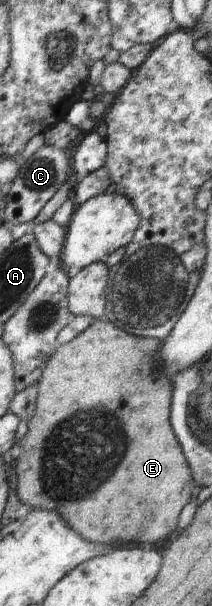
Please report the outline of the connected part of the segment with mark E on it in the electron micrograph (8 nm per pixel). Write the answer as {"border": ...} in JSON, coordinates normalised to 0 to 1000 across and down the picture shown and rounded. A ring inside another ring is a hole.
{"border":[[[509,528],[453,530],[396,548],[358,553],[330,564],[302,566],[264,576],[245,591],[217,599],[179,637],[179,677],[151,691],[127,696],[132,710],[94,726],[90,744],[99,749],[75,756],[85,807],[80,815],[90,825],[113,832],[142,832],[146,838],[236,840],[245,845],[278,848],[283,855],[349,876],[415,894],[472,898],[547,898],[561,901],[670,898],[736,898],[774,888],[797,888],[802,881],[840,871],[840,855],[849,855],[849,842],[868,842],[868,835],[901,827],[906,810],[920,809],[925,795],[906,789],[906,777],[868,748],[858,736],[840,733],[840,724],[802,703],[802,672],[807,672],[807,644],[816,634],[807,622],[764,607],[764,597],[745,594],[741,583],[726,576],[759,569],[755,561],[651,556],[585,548],[557,538],[538,538]],[[358,683],[453,683],[453,690],[472,690],[481,700],[283,700],[283,696],[330,696]]]}

